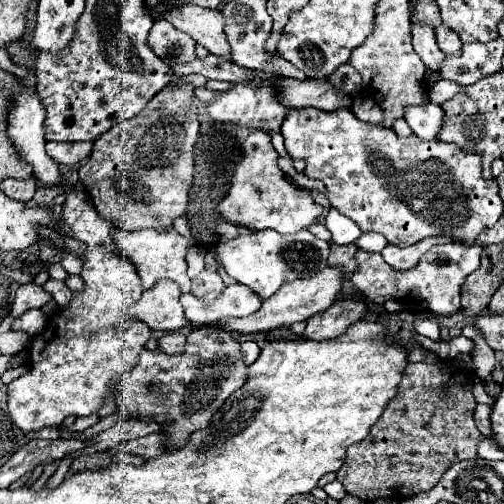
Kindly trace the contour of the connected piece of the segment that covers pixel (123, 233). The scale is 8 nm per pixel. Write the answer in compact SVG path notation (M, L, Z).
M117 227L113 231L113 239L115 239L115 249L119 251L119 255L131 259L131 263L135 265L135 269L137 269L137 273L141 277L143 289L153 287L159 279L171 279L181 287L183 293L189 293L191 281L187 277L187 263L185 263L187 239L183 235L179 235L175 231L175 227L141 229L141 231L129 231L129 229Z

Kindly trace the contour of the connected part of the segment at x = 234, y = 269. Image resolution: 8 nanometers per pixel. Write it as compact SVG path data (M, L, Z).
M307 229L295 235L279 235L277 231L255 231L253 235L239 235L227 243L221 237L211 253L237 283L247 285L261 299L269 299L281 287L281 283L309 277L307 271L319 271L329 265L329 243L315 237Z

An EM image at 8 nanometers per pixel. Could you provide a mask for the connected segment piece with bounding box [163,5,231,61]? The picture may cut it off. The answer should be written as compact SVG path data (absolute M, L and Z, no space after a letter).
M195 5L177 7L171 9L171 15L163 15L163 19L171 19L179 31L189 33L209 53L231 61L231 47L223 31L225 17L219 9L203 9Z

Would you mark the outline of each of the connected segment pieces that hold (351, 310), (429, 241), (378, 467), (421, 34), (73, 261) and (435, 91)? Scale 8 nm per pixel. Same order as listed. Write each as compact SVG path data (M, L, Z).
M353 299L335 301L327 311L307 319L307 327L301 337L313 339L313 341L325 341L331 337L339 337L347 331L349 325L365 317L365 309L367 307L361 301L353 301Z
M435 235L435 237L427 237L415 245L409 245L409 247L395 247L395 245L387 245L381 255L385 257L385 261L395 267L395 269L409 269L409 267L415 267L415 263L419 263L421 255L431 249L433 245L439 245L439 243L451 243L455 239L451 237L445 237L445 235Z
M453 361L409 363L403 375L403 383L399 387L399 395L391 399L387 411L371 429L371 435L367 435L363 443L355 443L355 447L347 449L347 459L343 467L337 471L337 481L345 487L349 495L359 497L365 503L385 497L401 501L421 491L433 489L453 463L477 457L477 443L483 435L473 423L475 407L477 401L469 387L469 371L461 367L457 369Z
M411 21L411 37L413 37L413 49L421 57L425 67L437 73L443 63L443 51L439 51L439 47L437 47L433 29Z
M63 251L63 253L65 253L65 257L63 257L61 265L63 265L71 275L79 275L79 273L83 271L83 263L81 263L81 259L75 257L75 255L71 255L69 251Z
M439 79L439 81L433 85L433 89L429 91L429 101L441 105L443 101L447 101L447 99L451 99L455 93L459 93L459 89L461 89L459 83L447 83L447 81Z

